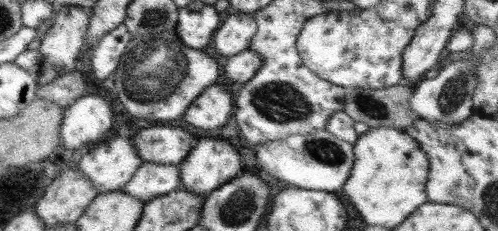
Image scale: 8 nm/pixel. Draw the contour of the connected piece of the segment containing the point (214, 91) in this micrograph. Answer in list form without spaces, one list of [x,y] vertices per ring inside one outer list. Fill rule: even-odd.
[[[219,81],[213,86],[209,86],[199,94],[197,98],[189,105],[185,114],[183,114],[183,120],[187,122],[187,124],[191,124],[193,128],[197,128],[197,130],[201,130],[201,132],[215,132],[215,130],[221,130],[225,124],[227,124],[227,120],[229,120],[229,116],[233,113],[233,98],[231,92],[229,92],[227,86],[223,86],[223,84],[219,84]]]

